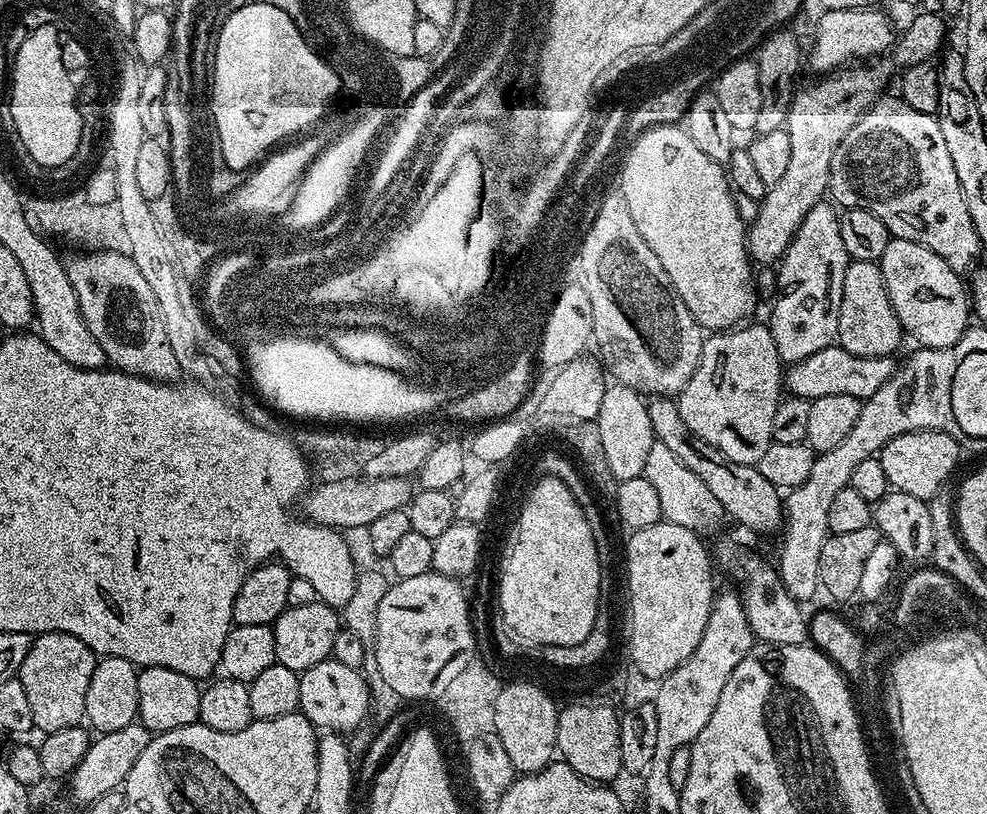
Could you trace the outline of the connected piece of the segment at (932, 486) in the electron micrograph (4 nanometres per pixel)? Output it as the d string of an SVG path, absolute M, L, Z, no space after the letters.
M922 430L900 434L887 441L880 449L878 459L882 462L882 470L886 470L889 485L902 494L914 494L914 498L931 501L938 494L942 482L957 471L956 463L960 460L962 444L950 434Z

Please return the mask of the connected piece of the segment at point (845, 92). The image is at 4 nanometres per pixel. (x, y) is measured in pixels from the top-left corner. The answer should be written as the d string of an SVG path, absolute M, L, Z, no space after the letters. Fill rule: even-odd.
M848 66L835 74L816 78L813 84L805 88L803 85L793 95L786 125L790 134L790 167L779 182L774 182L765 191L757 207L760 209L756 212L756 221L753 224L751 221L746 228L748 255L757 265L775 265L783 257L802 218L806 218L810 209L825 199L830 158L834 156L838 142L885 91L883 70L864 67L868 66Z

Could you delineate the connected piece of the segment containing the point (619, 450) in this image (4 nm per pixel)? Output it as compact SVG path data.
M624 384L607 385L600 403L596 419L602 427L602 448L605 449L606 462L618 482L643 475L650 446L655 443L655 436L650 426L649 412L641 393L634 392Z

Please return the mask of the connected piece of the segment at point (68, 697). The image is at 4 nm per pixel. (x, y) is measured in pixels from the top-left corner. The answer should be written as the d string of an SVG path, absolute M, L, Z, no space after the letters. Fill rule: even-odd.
M41 632L33 639L18 673L22 687L26 689L26 698L30 701L33 729L41 728L41 733L47 734L54 730L75 728L84 720L86 690L97 659L90 646L74 638L74 634Z

